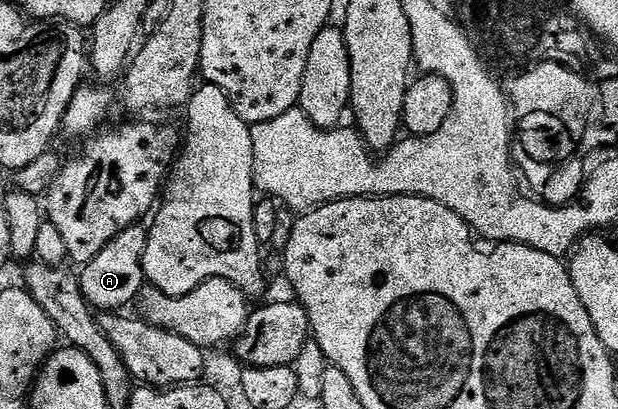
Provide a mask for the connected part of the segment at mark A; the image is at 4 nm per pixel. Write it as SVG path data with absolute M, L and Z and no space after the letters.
M142 225L124 229L112 242L104 245L104 249L100 249L92 262L81 268L82 292L91 308L102 313L118 313L126 309L138 294L138 298L143 294L146 274L142 268L142 258L147 234L147 228L142 228Z

